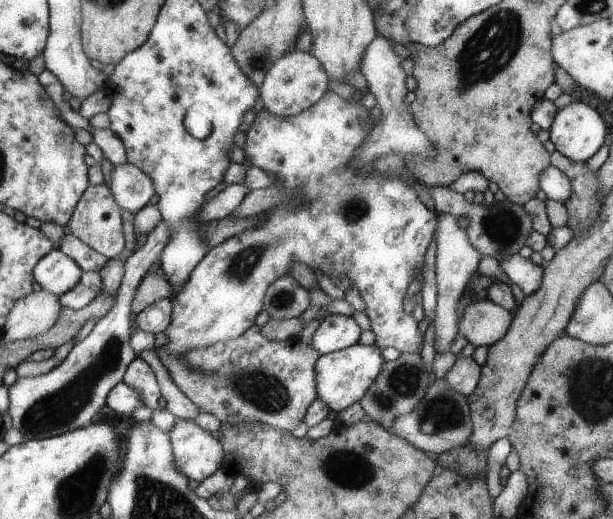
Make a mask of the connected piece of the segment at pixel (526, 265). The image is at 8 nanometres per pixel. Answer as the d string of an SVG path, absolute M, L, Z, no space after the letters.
M515 253L505 257L499 265L508 276L510 283L519 286L524 296L535 292L539 288L543 267L534 264L530 259L524 259L518 253Z

